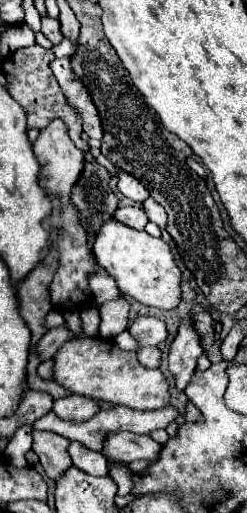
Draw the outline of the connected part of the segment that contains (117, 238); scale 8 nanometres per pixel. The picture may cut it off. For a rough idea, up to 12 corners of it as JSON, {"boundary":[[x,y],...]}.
{"boundary":[[102,224],[92,250],[122,294],[172,310],[182,296],[170,246]]}

